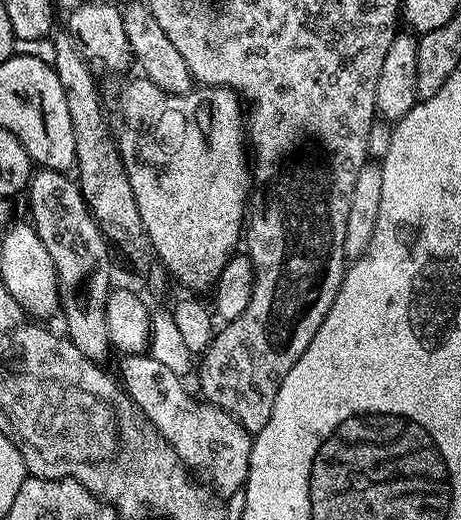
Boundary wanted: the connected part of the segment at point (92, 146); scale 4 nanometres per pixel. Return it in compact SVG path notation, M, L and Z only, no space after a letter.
M67 30L58 31L51 36L53 55L50 55L50 62L56 68L58 81L62 81L62 89L66 93L66 105L70 109L70 123L74 129L76 145L75 170L80 171L80 175L78 174L80 191L84 194L92 215L99 223L100 230L109 240L114 243L116 241L123 253L144 271L154 263L152 243L142 225L142 217L138 213L138 205L134 201L130 181L124 172L120 151L116 148L113 128L110 123L108 127L107 121L104 120L96 79L88 68L91 67L89 60L85 59L78 50L75 38L69 35Z

